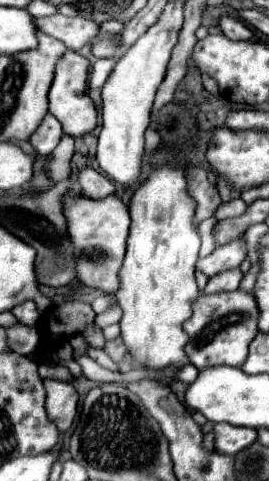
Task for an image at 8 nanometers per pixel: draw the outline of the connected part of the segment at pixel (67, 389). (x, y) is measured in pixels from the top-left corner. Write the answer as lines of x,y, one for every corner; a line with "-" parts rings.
43,378
45,390
47,390
47,400
45,400
45,410
49,418
55,422
59,432
65,432
75,414
77,414
77,390
69,382
53,380
53,378

